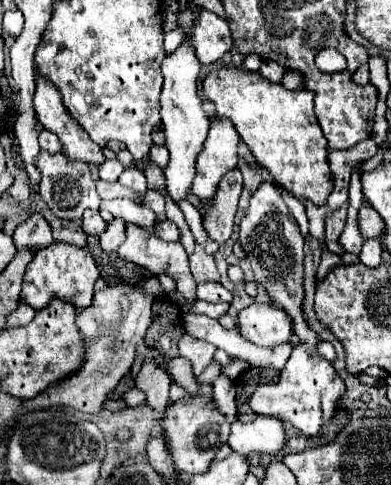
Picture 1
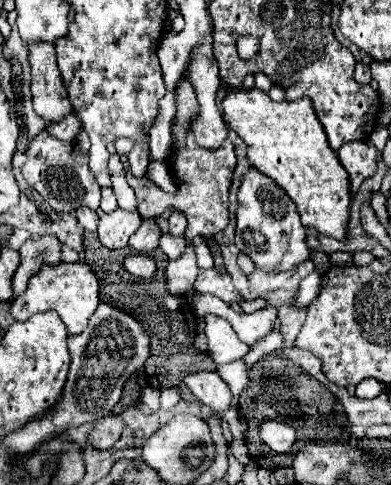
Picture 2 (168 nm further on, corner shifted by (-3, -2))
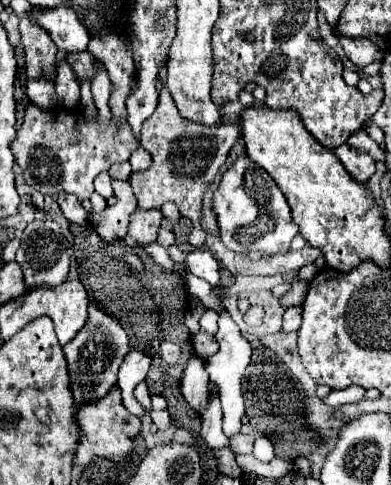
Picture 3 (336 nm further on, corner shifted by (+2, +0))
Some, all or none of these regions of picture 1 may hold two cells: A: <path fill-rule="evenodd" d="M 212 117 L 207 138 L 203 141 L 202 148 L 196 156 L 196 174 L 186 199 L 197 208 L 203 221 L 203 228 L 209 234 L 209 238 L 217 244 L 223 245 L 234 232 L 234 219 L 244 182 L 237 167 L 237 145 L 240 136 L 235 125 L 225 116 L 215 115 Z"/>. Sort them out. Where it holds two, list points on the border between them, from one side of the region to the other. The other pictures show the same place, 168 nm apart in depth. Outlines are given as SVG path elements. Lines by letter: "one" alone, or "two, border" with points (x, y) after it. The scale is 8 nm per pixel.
A: two, border (236, 167), (230, 169), (218, 181), (209, 199), (201, 199), (190, 191)

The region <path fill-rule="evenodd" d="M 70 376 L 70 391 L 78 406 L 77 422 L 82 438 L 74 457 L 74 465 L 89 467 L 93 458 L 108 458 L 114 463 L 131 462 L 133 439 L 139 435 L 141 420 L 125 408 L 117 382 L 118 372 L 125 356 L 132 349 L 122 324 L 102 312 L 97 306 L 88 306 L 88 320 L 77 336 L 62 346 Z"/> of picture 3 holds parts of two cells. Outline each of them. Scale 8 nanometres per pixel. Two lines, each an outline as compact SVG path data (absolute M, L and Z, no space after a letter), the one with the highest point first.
M88 306L88 320L77 336L62 346L70 376L70 391L74 405L94 403L106 396L117 382L118 372L125 356L132 349L122 324L102 312L97 306Z
M117 383L111 387L108 395L102 396L94 403L80 404L76 415L78 427L81 427L82 438L77 453L75 453L74 465L78 465L81 469L87 468L95 456L108 458L121 465L131 462L132 452L134 452L133 439L139 435L142 423L139 416L131 414L125 408Z

